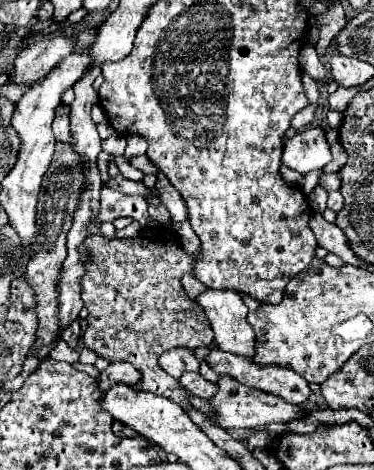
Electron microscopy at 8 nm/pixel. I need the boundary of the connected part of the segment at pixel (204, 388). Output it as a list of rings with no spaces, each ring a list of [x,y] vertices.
[[[186,372],[186,374],[182,374],[180,382],[182,382],[182,388],[184,388],[190,396],[198,396],[198,398],[202,398],[202,400],[210,400],[210,398],[214,398],[214,394],[218,392],[218,388],[216,388],[214,384],[206,382],[204,376],[202,376],[202,374],[196,374],[196,372]]]

